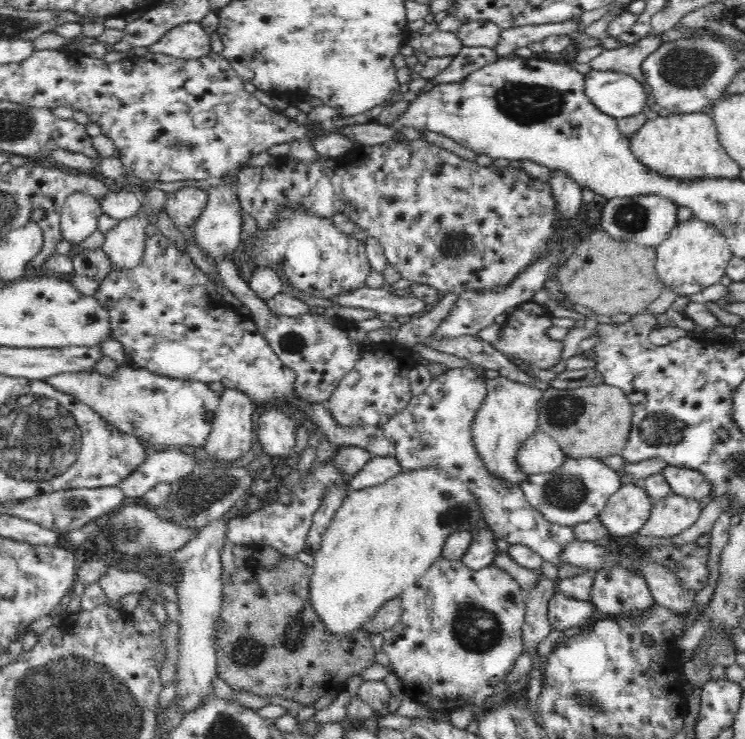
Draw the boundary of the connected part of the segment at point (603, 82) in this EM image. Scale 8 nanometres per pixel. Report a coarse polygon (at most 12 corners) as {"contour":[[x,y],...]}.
{"contour":[[591,70],[585,94],[616,119],[641,114],[643,84],[630,74]]}

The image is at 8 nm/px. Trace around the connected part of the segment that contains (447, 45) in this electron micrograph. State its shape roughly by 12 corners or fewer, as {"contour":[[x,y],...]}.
{"contour":[[410,32],[406,43],[429,58],[456,56],[463,47],[454,32]]}

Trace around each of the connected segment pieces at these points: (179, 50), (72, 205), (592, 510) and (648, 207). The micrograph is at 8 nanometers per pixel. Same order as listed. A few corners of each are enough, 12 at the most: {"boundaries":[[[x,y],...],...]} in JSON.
{"boundaries":[[[200,22],[174,26],[148,47],[178,60],[212,52]],[[83,192],[64,202],[61,235],[77,245],[98,231],[100,202]],[[594,458],[528,475],[528,504],[546,520],[590,522],[622,486]],[[664,196],[612,198],[598,228],[657,247],[678,224]]]}

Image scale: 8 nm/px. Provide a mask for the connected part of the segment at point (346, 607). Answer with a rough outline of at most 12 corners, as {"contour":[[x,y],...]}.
{"contour":[[443,465],[350,490],[314,556],[310,612],[368,628],[476,497]]}

